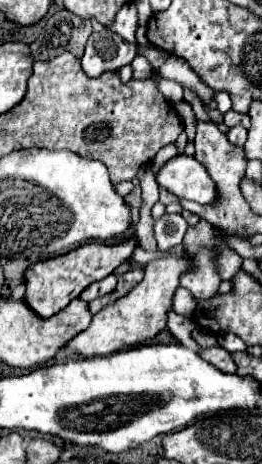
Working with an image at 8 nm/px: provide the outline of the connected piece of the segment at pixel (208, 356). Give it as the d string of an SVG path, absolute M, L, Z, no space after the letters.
M209 347L209 349L203 349L201 351L201 357L205 361L209 361L211 365L215 365L217 369L225 371L225 373L235 373L235 361L231 359L231 353L225 351L223 347Z

